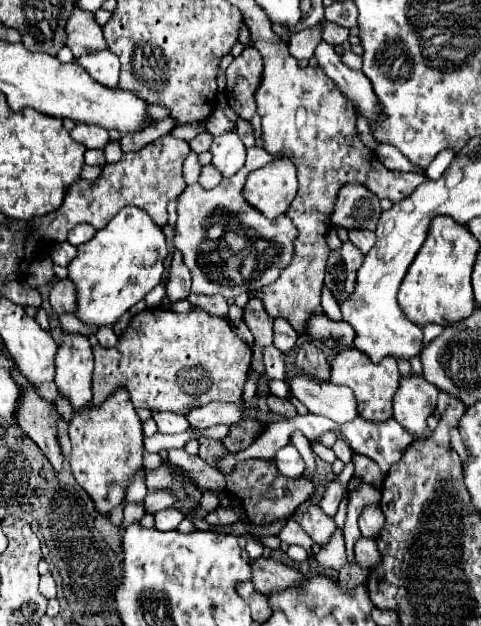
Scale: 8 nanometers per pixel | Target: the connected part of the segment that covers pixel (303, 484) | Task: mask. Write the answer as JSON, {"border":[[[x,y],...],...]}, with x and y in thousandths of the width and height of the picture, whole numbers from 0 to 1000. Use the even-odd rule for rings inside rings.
{"border":[[[553,733],[503,736],[478,756],[466,756],[466,762],[470,762],[470,784],[478,788],[478,794],[503,804],[516,829],[532,839],[553,839],[553,835],[603,826],[611,813],[624,804],[632,804],[653,784],[653,775],[644,765],[636,765],[632,759],[615,765],[599,765],[578,752],[570,736],[553,736]]]}

